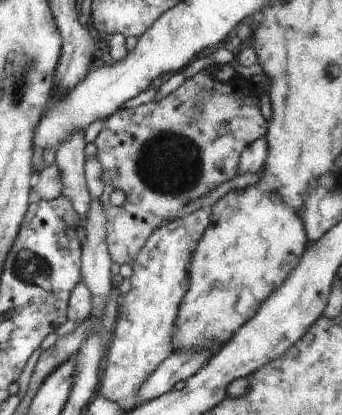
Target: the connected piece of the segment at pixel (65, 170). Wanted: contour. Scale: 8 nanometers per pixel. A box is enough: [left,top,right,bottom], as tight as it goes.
[56,131,93,226]

